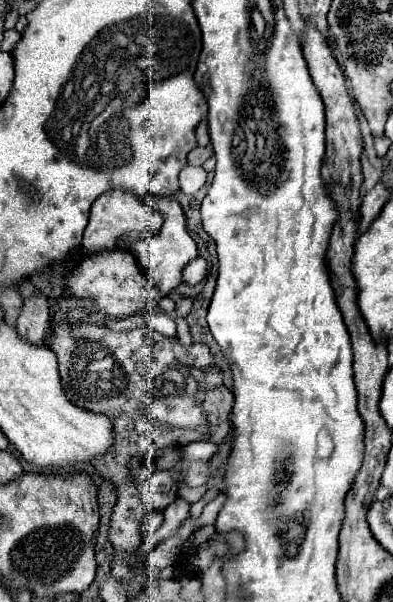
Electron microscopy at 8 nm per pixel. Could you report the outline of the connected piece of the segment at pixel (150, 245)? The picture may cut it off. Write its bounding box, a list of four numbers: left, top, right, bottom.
[129,193,197,295]

